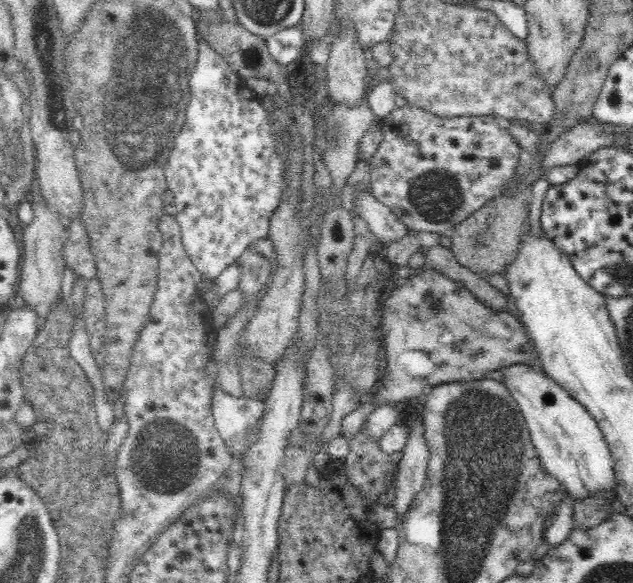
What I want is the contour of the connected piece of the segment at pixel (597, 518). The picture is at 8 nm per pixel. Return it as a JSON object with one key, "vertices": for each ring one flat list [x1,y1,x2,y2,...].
{"vertices":[[611,493,590,495,586,499,573,501,575,525,582,529,590,529,602,523,612,513]]}

